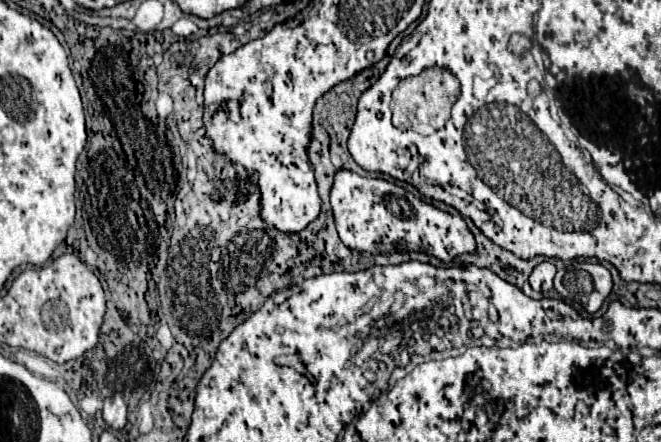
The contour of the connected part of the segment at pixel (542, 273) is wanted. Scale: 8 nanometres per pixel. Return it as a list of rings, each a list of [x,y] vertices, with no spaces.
[[[552,262],[538,264],[530,274],[530,286],[536,292],[548,292],[552,288],[552,278],[556,274],[556,266]]]

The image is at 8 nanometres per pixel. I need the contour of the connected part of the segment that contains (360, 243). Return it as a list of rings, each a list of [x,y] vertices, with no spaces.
[[[340,170],[330,192],[336,230],[350,250],[370,254],[426,252],[442,262],[452,262],[460,254],[470,254],[476,240],[460,214],[448,214],[416,198],[394,182],[382,178],[364,178],[350,170]]]

